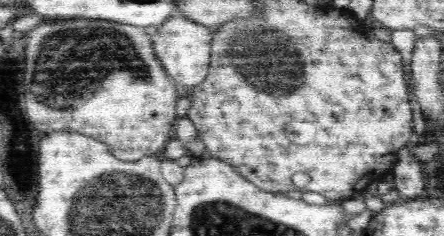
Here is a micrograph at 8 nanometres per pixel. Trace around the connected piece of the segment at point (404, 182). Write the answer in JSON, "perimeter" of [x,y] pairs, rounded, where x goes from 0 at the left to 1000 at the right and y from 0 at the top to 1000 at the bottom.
{"perimeter":[[[930,547],[928,585],[914,623],[894,648],[896,686],[885,720],[890,797],[903,831],[950,839],[957,826],[957,771],[941,674],[930,657],[930,631],[948,606],[946,576]]]}

